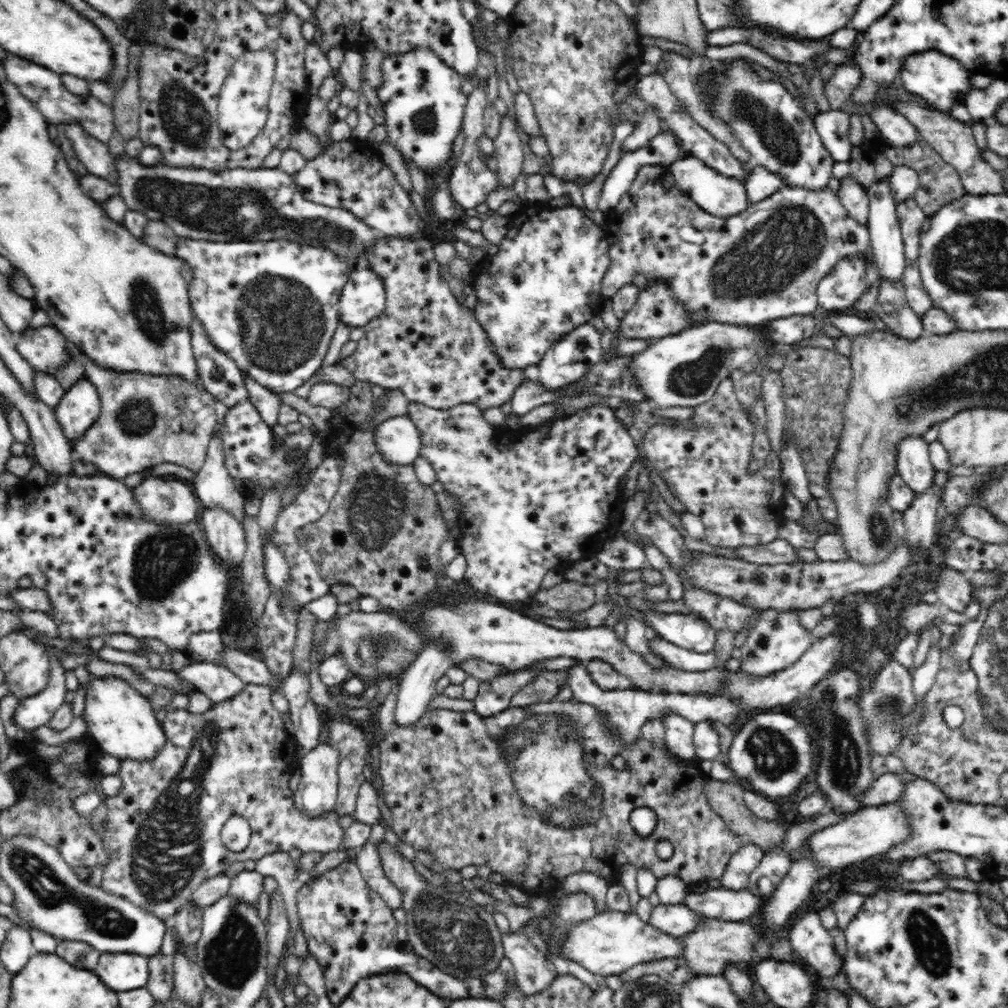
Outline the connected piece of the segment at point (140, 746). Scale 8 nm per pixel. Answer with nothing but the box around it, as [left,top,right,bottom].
[80,676,166,759]

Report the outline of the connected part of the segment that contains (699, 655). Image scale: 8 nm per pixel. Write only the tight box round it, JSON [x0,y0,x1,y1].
[649,637,716,672]

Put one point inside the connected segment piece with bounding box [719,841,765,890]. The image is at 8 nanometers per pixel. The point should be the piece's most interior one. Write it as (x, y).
(737, 871)

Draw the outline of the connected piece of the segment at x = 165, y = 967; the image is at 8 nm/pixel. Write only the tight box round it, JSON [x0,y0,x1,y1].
[146,954,174,1004]

